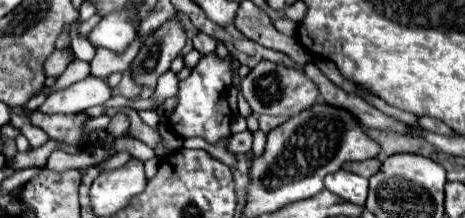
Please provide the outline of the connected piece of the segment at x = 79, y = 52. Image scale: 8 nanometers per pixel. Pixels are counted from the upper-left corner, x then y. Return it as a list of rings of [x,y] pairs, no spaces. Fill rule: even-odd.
[[[74,22],[71,25],[71,48],[73,49],[77,59],[90,62],[94,56],[96,50],[89,43],[89,41],[82,39],[78,35],[78,26],[80,22]]]

